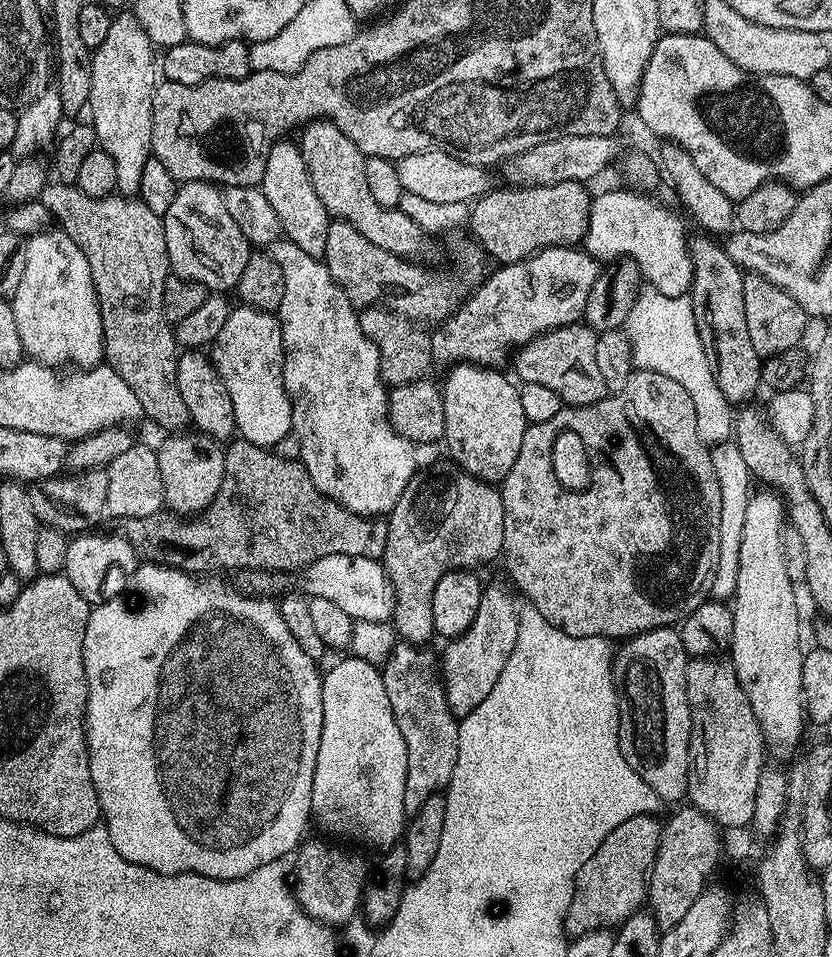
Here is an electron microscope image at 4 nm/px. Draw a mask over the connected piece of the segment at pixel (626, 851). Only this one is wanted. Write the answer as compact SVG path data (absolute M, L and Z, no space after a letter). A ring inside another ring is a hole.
M652 814L626 818L622 826L614 826L614 830L606 834L606 842L602 842L602 846L594 850L594 858L590 858L586 866L582 866L582 870L576 875L576 889L564 919L564 930L569 937L575 938L599 928L615 929L624 924L626 918L630 918L635 912L645 907L648 894L646 877L653 862L656 861L662 831L661 821L658 822L656 819L657 817Z

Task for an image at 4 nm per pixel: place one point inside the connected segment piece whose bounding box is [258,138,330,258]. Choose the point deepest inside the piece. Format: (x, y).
(303, 220)

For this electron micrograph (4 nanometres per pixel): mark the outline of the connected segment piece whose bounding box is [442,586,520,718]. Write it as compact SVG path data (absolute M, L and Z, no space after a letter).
M485 587L474 622L470 622L470 630L449 639L444 656L442 652L446 702L458 718L470 715L484 701L486 694L494 690L494 682L498 682L498 674L502 674L502 666L506 666L506 658L510 658L514 650L520 614L518 604L512 601L513 593L509 592L504 588Z

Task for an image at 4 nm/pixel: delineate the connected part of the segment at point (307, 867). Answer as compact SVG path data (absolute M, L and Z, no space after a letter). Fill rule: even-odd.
M310 840L299 849L294 860L296 901L307 916L319 920L321 924L347 925L355 921L361 911L364 886L368 883L370 868L364 865L362 857L355 856L344 848L323 844L320 840Z

